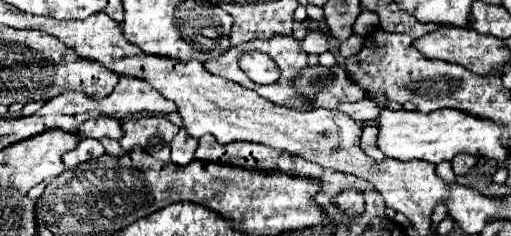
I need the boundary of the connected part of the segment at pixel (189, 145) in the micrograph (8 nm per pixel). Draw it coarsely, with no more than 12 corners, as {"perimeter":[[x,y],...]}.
{"perimeter":[[181,129],[171,141],[171,161],[195,159],[197,139]]}

